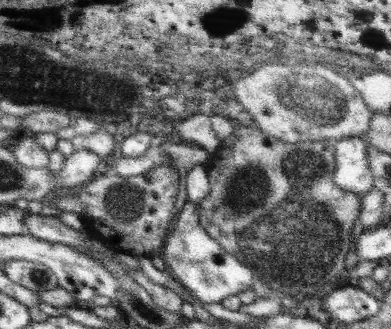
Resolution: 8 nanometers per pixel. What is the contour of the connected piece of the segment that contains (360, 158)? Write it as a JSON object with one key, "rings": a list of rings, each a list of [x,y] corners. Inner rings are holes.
{"rings":[[[363,136],[343,138],[336,142],[333,180],[341,190],[362,196],[373,188],[374,174],[369,168],[366,150]]]}

